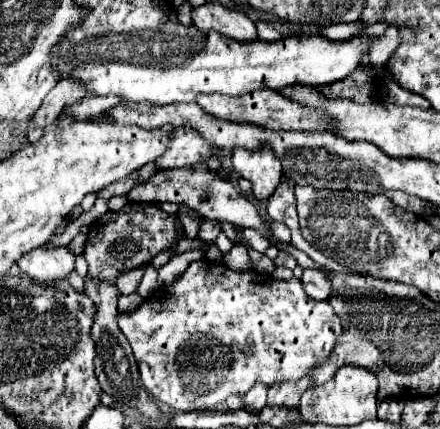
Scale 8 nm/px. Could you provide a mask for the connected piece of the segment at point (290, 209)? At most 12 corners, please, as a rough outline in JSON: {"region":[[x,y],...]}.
{"region":[[282,181],[268,197],[268,217],[300,233],[294,183]]}

